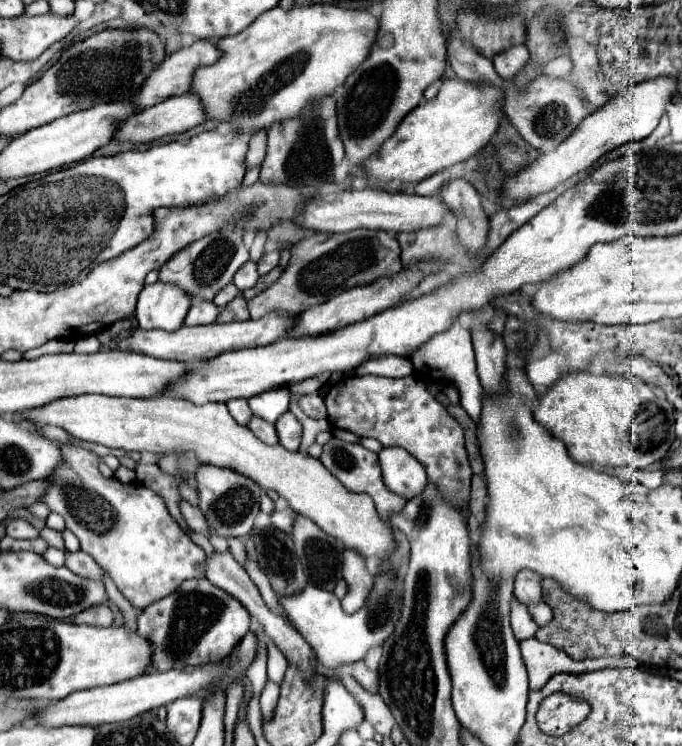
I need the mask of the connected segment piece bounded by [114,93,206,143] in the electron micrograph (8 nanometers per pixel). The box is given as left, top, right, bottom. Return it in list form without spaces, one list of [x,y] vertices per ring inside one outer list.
[[[184,93],[184,95],[178,95],[178,97],[170,97],[170,99],[166,99],[158,105],[148,107],[148,109],[142,109],[140,113],[130,115],[128,119],[122,121],[122,125],[118,125],[114,139],[116,141],[128,141],[128,143],[150,143],[150,141],[162,139],[166,135],[184,133],[184,131],[196,127],[202,121],[206,121],[206,115],[202,111],[198,97],[194,93]]]

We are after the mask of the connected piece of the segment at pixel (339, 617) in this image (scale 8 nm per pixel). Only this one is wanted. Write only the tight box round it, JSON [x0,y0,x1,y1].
[280,571,402,669]

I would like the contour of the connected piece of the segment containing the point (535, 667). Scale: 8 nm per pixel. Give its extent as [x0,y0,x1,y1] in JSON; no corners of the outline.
[520,637,638,691]

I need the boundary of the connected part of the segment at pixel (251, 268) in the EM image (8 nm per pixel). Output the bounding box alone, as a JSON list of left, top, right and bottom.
[234,261,258,291]

